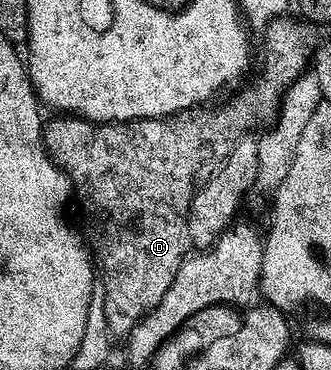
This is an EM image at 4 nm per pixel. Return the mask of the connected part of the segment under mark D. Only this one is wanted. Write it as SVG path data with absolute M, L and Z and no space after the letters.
M297 19L289 20L265 29L266 61L262 64L262 73L250 85L247 83L238 90L243 92L236 93L219 108L199 106L174 116L163 116L160 120L119 120L112 124L91 124L77 116L58 114L55 120L47 119L43 123L42 142L55 164L66 172L73 195L76 200L78 196L82 216L86 219L84 236L100 277L101 291L102 288L106 291L102 296L102 312L110 323L110 332L119 332L122 338L129 337L138 321L151 312L164 294L168 294L176 270L180 270L192 248L188 218L194 195L225 164L236 142L253 133L254 127L262 130L278 119L282 95L307 71L312 56L311 29Z

